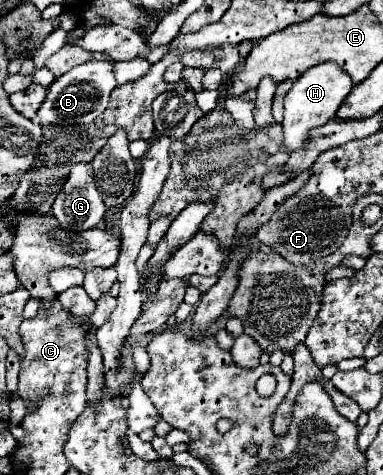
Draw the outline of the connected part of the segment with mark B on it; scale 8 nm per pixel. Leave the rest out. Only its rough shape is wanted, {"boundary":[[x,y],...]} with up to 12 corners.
{"boundary":[[111,61],[73,67],[47,87],[39,125],[87,125],[117,87]]}

